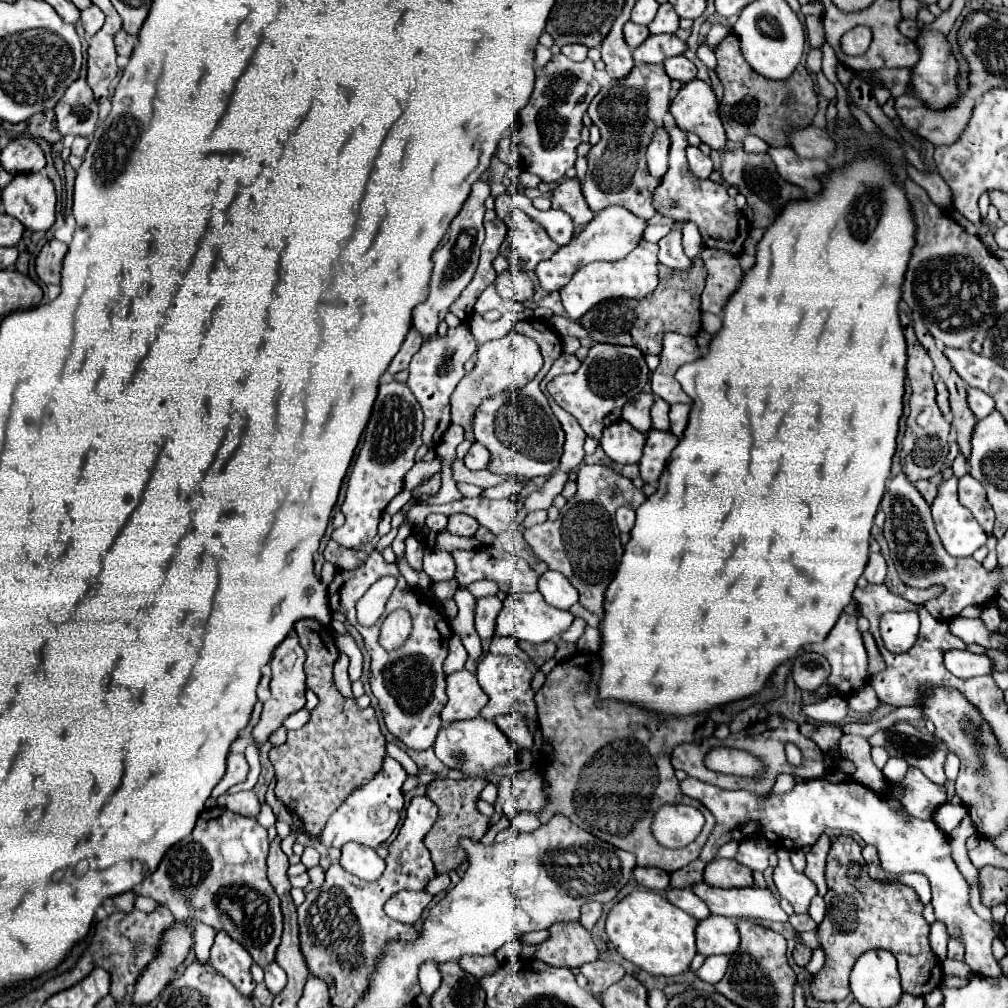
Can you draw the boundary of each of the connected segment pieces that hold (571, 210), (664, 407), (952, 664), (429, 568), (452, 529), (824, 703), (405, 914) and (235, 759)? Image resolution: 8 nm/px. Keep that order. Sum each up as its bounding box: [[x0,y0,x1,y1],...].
[[552,178,594,226],[652,398,670,430],[944,650,992,678],[422,548,454,582],[446,514,478,536],[804,696,848,724],[384,890,432,924],[212,754,248,798]]

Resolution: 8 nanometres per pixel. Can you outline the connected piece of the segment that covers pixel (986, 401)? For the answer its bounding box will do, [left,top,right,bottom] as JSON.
[968,388,994,420]

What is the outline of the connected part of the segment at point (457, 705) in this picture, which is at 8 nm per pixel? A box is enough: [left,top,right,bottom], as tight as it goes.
[442,670,488,724]

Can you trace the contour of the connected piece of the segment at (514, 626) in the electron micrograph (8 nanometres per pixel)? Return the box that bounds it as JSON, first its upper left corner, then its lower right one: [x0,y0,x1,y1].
[496,592,574,644]

